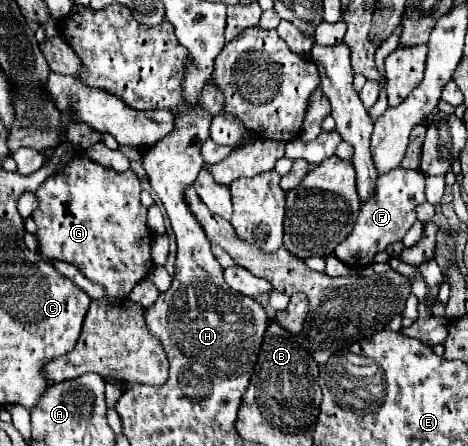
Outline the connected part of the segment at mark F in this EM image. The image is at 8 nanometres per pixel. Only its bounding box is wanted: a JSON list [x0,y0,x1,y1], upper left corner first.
[335,168,425,268]

